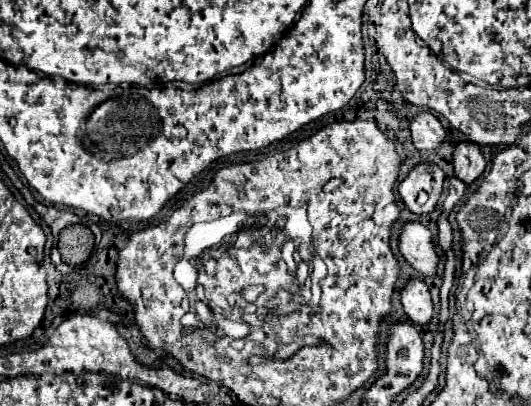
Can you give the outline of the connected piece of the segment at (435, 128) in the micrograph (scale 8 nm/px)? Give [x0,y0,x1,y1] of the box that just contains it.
[410,113,446,151]

